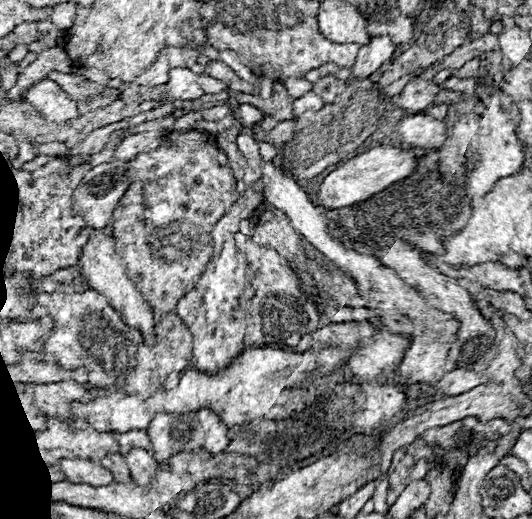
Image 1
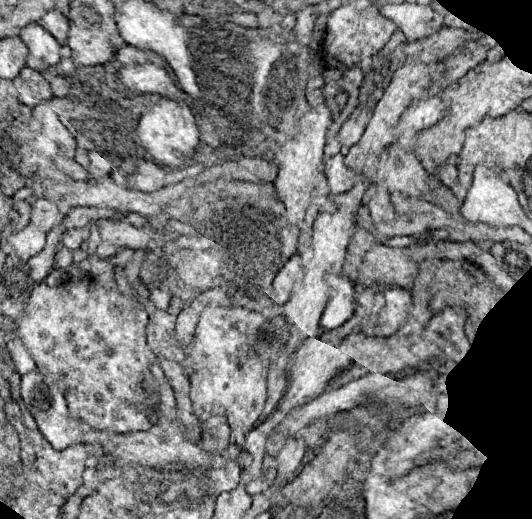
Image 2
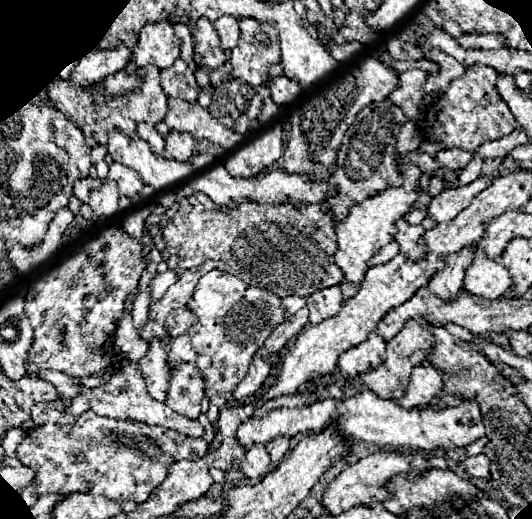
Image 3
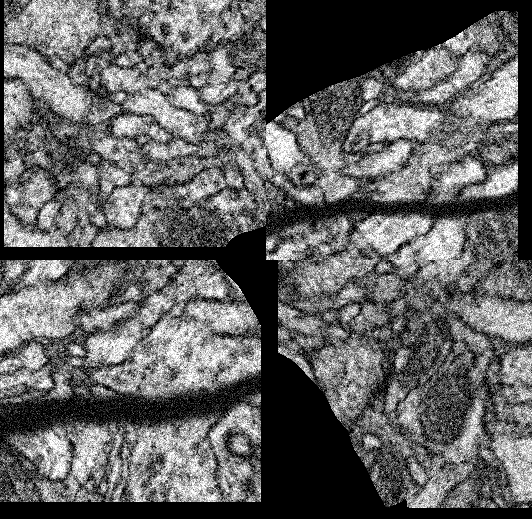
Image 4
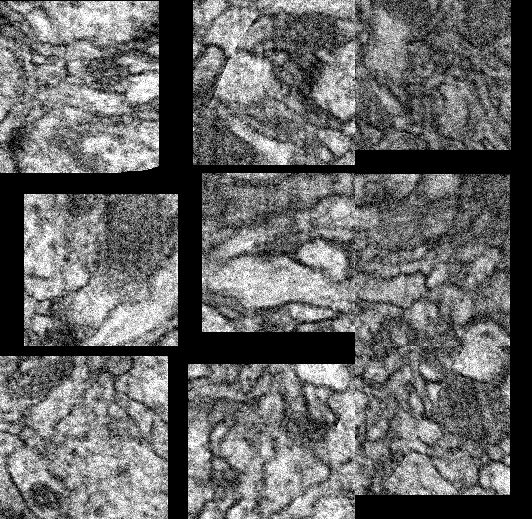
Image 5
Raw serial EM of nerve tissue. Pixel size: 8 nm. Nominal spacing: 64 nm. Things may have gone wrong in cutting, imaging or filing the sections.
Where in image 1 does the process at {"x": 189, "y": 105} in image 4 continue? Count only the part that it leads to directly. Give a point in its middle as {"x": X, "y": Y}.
{"x": 209, "y": 86}

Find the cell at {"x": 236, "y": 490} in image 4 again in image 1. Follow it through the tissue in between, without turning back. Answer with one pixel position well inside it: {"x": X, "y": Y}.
{"x": 132, "y": 145}

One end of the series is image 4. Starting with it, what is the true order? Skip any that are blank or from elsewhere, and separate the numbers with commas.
4, 3, 2, 5, 1

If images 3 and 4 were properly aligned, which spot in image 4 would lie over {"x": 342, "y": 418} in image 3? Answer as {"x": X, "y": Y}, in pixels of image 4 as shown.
{"x": 471, "y": 129}

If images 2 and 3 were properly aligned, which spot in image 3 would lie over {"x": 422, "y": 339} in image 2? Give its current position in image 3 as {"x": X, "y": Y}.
{"x": 437, "y": 422}

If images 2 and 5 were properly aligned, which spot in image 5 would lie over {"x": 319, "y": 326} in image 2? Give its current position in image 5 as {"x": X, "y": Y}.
{"x": 292, "y": 259}

